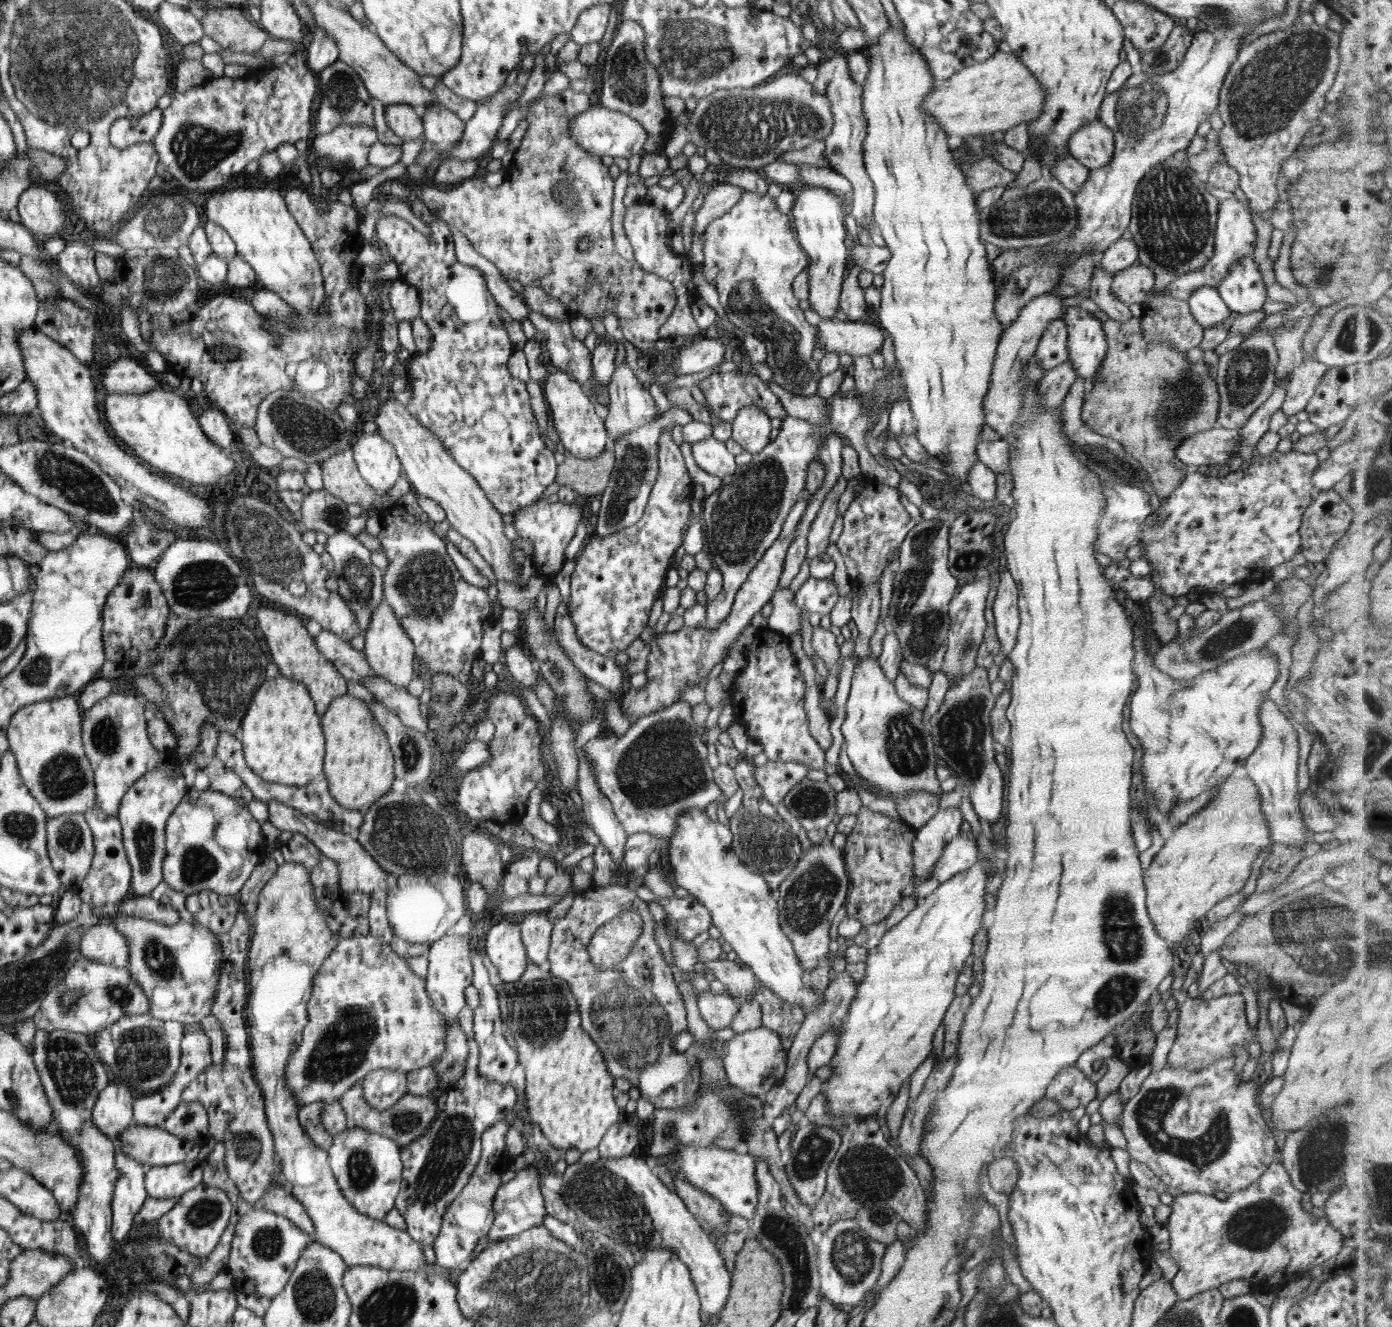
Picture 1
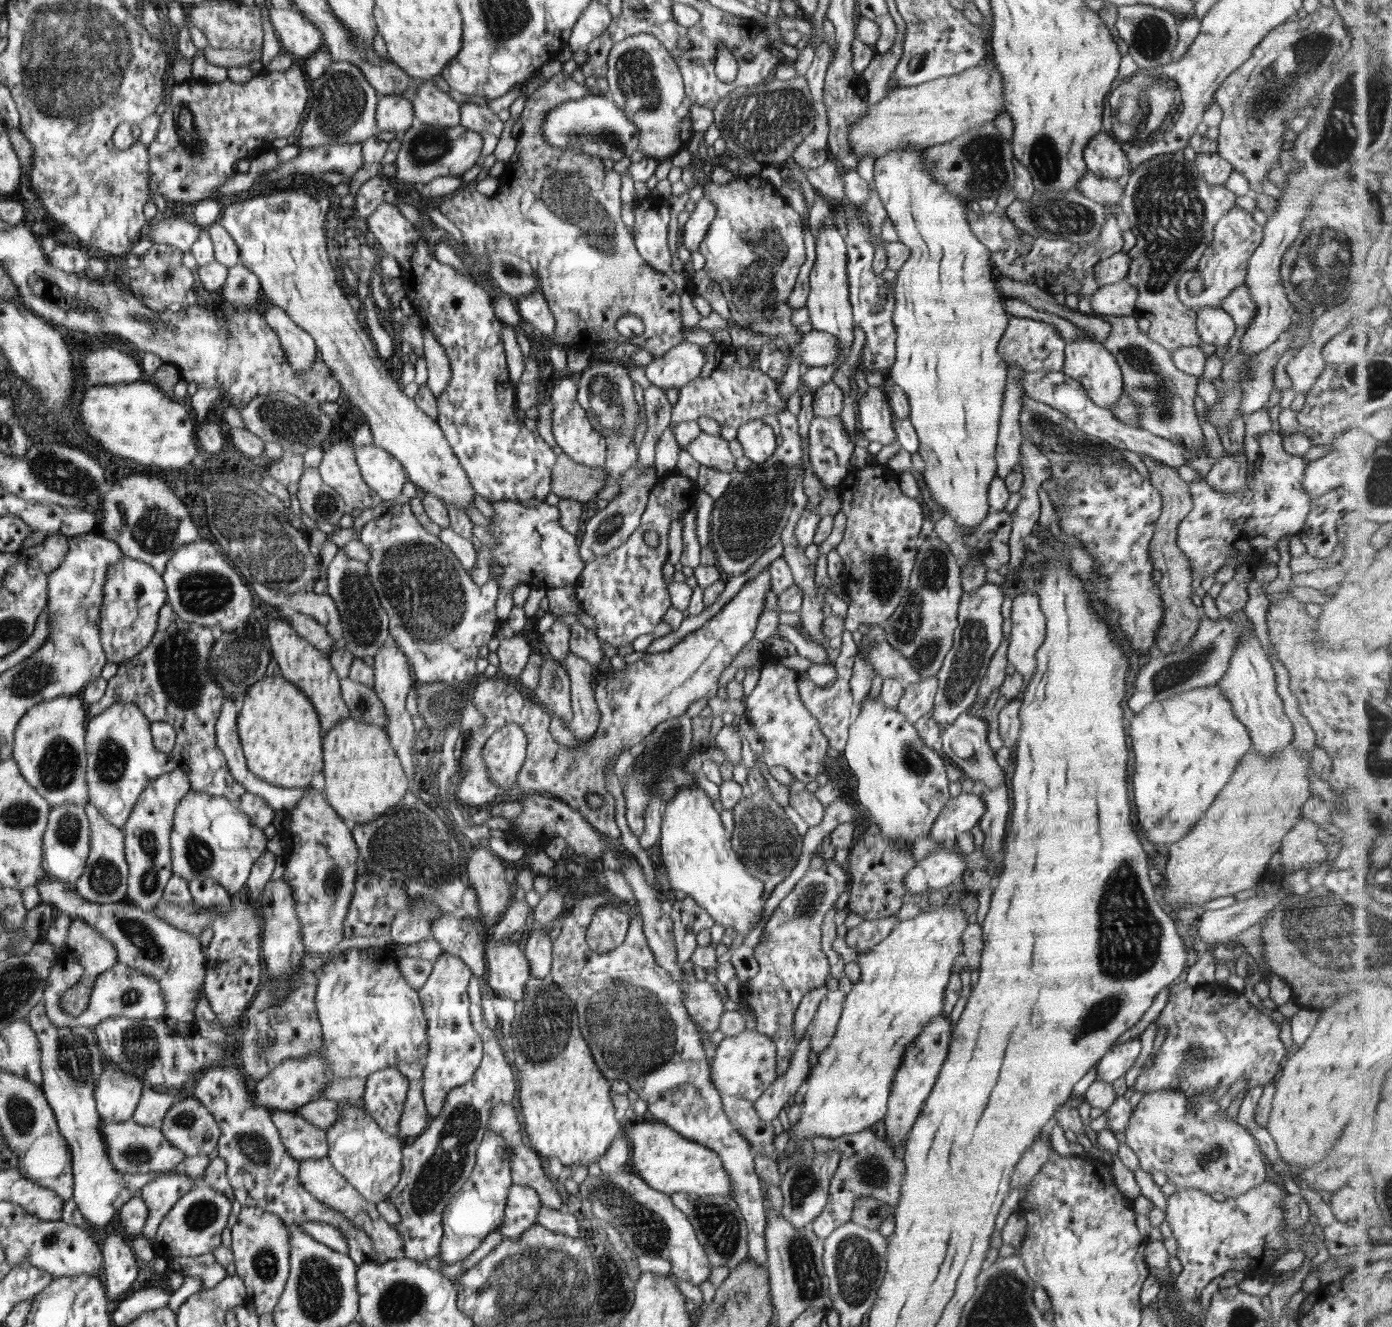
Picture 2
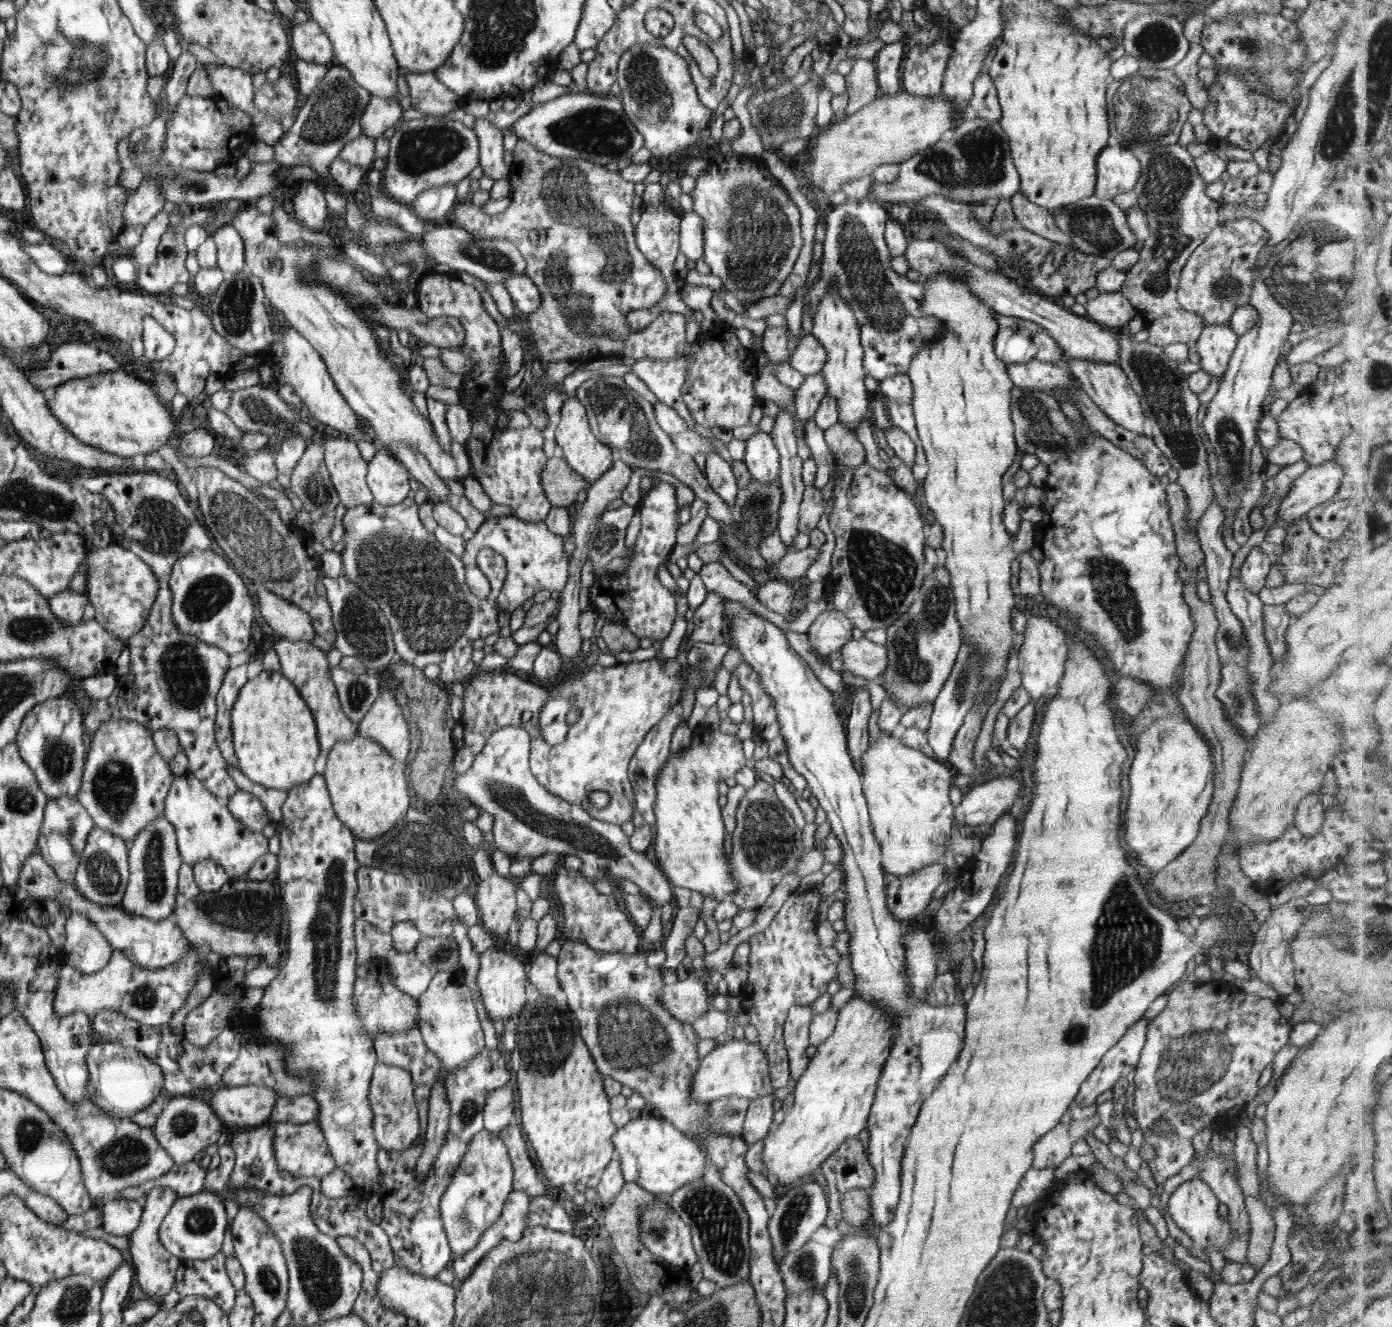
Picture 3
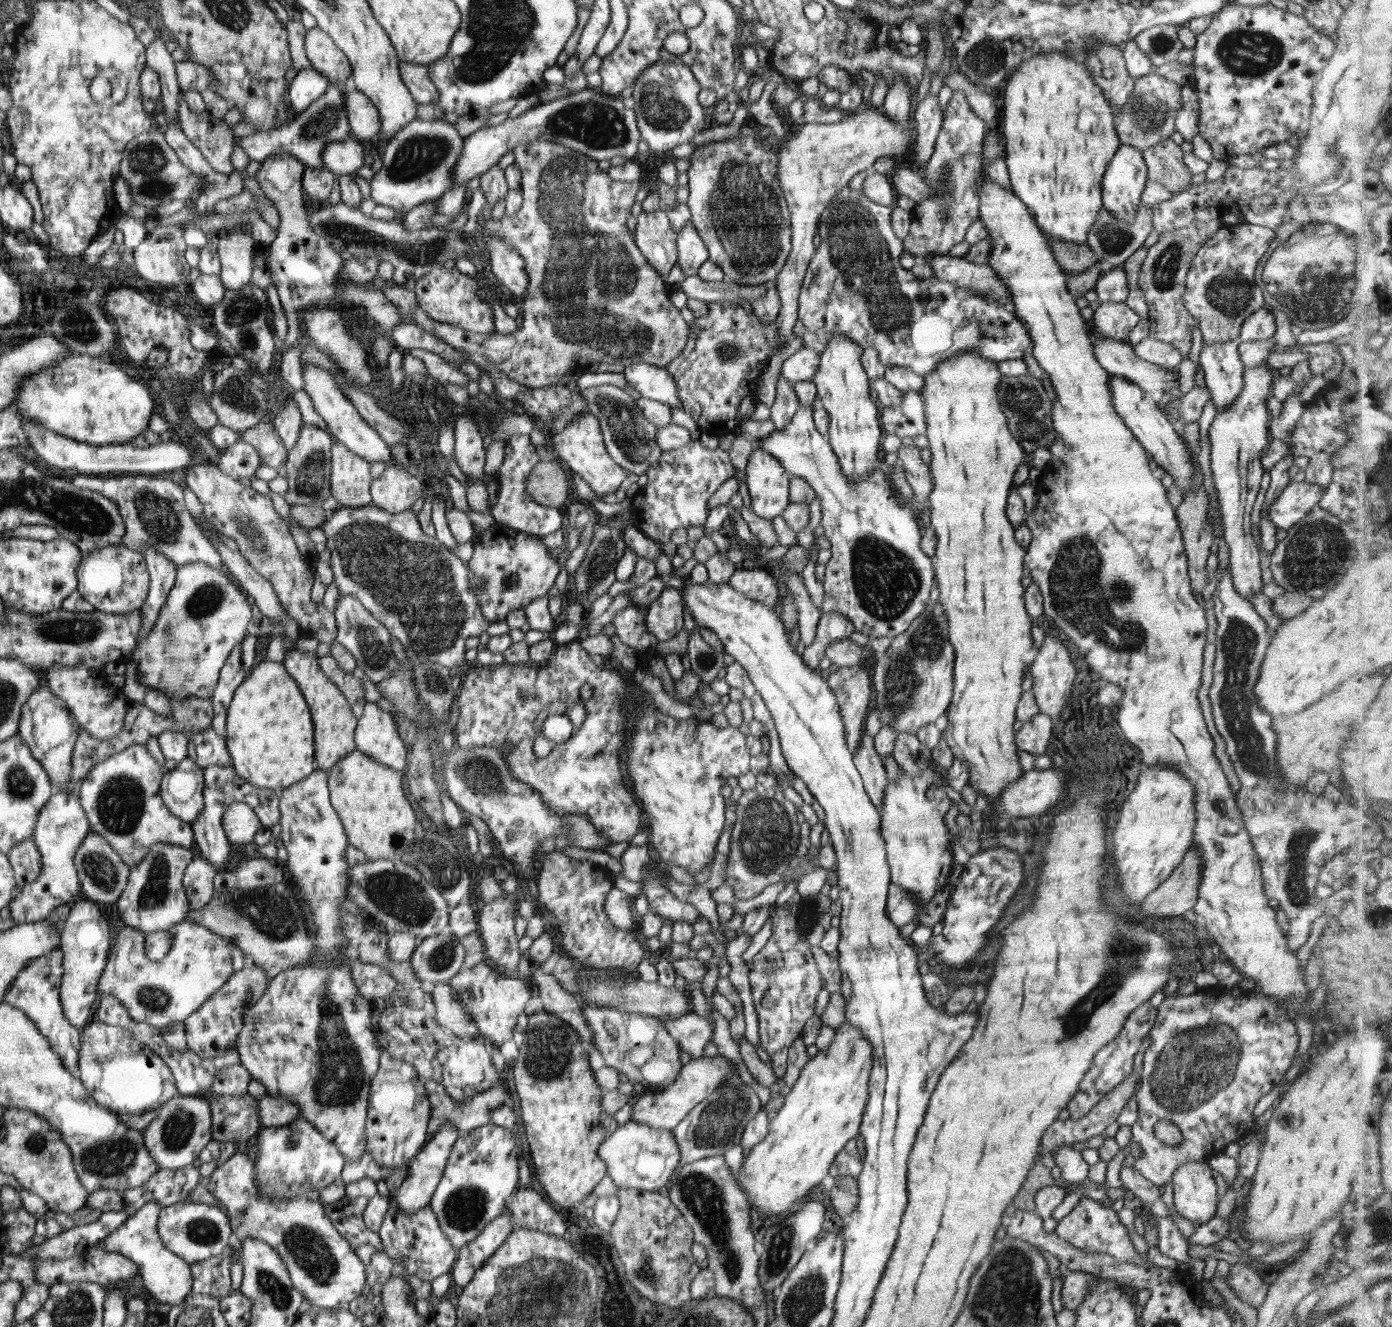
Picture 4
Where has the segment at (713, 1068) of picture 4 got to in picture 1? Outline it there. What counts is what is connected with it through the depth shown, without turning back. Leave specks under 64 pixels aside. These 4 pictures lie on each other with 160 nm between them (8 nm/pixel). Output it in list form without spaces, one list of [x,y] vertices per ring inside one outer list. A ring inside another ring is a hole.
[[[762,1026],[735,1033],[727,1040],[722,1056],[727,1080],[746,1096],[764,1096],[785,1075],[787,1053],[778,1032]]]

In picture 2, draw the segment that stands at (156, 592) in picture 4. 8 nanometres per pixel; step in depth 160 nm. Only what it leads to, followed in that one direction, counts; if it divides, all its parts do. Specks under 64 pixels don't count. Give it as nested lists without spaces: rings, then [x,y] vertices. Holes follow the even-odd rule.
[[[166,602],[161,608],[157,632],[150,645],[137,656],[118,664],[119,672],[108,681],[103,698],[90,705],[90,718],[102,714],[118,702],[136,704],[148,722],[166,722],[176,731],[175,748],[170,754],[174,757],[176,768],[182,768],[188,774],[192,791],[225,797],[236,803],[247,790],[230,772],[228,761],[216,741],[224,691],[211,675],[211,670],[214,674],[214,640],[214,630],[182,620],[172,605]]]

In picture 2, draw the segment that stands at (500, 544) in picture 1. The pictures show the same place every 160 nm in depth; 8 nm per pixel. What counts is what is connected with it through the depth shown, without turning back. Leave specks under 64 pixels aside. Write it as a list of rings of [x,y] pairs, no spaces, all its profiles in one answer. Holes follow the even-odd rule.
[[[326,190],[318,199],[313,194],[298,194],[297,192],[281,192],[270,196],[256,196],[250,200],[228,204],[222,210],[219,224],[234,239],[239,249],[240,262],[249,268],[259,278],[262,290],[271,300],[272,305],[280,306],[292,322],[303,328],[315,340],[318,356],[327,364],[334,378],[342,385],[344,397],[350,400],[362,414],[371,428],[373,444],[386,450],[392,456],[402,461],[409,473],[410,482],[422,488],[428,495],[438,497],[443,502],[451,502],[466,512],[473,504],[474,490],[470,476],[461,464],[453,448],[448,446],[448,438],[436,420],[426,416],[412,398],[400,392],[391,372],[380,362],[375,346],[368,340],[367,330],[362,328],[362,322],[356,320],[354,310],[350,308],[347,298],[340,292],[336,284],[334,270],[328,262],[326,252],[327,230],[324,234],[324,216],[329,214],[330,196]]]

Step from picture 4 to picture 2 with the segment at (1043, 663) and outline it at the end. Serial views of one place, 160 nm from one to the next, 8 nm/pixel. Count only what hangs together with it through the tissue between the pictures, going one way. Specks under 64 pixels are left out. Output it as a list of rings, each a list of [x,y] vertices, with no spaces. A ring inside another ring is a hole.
[[[1026,591],[1014,596],[1010,620],[1012,629],[1007,660],[1027,683],[1036,672],[1036,652],[1046,640],[1046,619],[1040,610],[1035,593]]]

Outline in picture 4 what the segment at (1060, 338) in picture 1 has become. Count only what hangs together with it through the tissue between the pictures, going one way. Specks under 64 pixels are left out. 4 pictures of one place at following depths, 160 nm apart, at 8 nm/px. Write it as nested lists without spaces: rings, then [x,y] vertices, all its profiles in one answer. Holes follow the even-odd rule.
[[[845,187],[820,215],[818,235],[822,242],[803,278],[793,330],[803,340],[803,346],[822,354],[829,338],[842,333],[863,349],[875,348],[882,366],[909,368],[924,377],[944,359],[962,351],[976,351],[995,363],[1025,358],[1026,350],[1033,348],[1033,340],[1027,324],[1020,322],[1011,310],[984,299],[971,288],[954,286],[934,276],[918,279],[900,264],[904,244],[894,235],[892,214],[892,208],[875,204],[864,192]]]

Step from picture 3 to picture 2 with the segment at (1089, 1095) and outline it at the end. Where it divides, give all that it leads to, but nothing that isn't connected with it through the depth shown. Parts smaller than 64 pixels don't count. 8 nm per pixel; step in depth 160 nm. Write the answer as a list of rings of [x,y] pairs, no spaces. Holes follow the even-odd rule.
[[[1139,1038],[1129,1039],[1117,1045],[1098,1062],[1098,1075],[1095,1081],[1113,1083],[1114,1080],[1125,1076],[1126,1072],[1134,1066],[1138,1054],[1140,1054],[1141,1043]]]

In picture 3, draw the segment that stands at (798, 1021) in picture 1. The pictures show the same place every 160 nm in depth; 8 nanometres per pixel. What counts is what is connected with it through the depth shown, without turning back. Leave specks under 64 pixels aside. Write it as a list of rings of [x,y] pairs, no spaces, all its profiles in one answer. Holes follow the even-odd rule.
[[[819,890],[796,892],[790,895],[762,933],[750,937],[750,970],[744,988],[739,992],[741,1008],[750,1016],[750,1024],[758,1032],[758,1044],[769,1060],[771,1083],[774,1089],[784,1088],[790,1080],[789,1056],[785,1047],[783,1028],[793,1006],[812,1006],[828,988],[828,983],[837,976],[837,964],[832,963],[820,949],[817,936],[818,906],[823,901]]]

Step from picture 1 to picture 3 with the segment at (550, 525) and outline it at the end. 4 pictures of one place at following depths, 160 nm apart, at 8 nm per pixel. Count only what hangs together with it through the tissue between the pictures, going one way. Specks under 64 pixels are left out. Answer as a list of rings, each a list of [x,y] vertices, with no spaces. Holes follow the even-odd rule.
[[[470,475],[466,476],[462,482],[466,498],[476,510],[485,516],[484,522],[474,533],[474,537],[467,541],[465,553],[461,557],[464,563],[465,581],[470,591],[482,599],[490,594],[491,584],[484,576],[480,556],[485,549],[492,549],[501,554],[507,564],[507,578],[497,598],[499,607],[503,611],[511,614],[516,608],[522,607],[524,601],[533,597],[539,590],[561,592],[570,578],[571,554],[564,549],[565,538],[550,532],[544,521],[533,523],[514,515],[501,517],[489,515],[488,511],[494,502],[482,491],[480,482]]]

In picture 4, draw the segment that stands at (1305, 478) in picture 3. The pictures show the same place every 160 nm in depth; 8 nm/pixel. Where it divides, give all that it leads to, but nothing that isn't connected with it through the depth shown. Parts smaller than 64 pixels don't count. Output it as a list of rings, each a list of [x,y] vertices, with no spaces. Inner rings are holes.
[[[1305,480],[1290,481],[1267,508],[1269,521],[1273,522],[1273,530],[1292,528],[1319,504],[1325,489]]]

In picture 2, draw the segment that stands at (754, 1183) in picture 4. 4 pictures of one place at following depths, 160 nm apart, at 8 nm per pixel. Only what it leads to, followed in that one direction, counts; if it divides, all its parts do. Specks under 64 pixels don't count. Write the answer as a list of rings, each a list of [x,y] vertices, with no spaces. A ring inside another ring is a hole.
[[[959,903],[953,907],[945,904],[932,909],[924,908],[915,917],[898,922],[888,937],[857,956],[856,962],[861,968],[860,980],[853,983],[851,991],[845,995],[841,1017],[829,1047],[818,1054],[818,1065],[812,1067],[805,1080],[808,1089],[804,1095],[801,1116],[796,1125],[790,1125],[781,1140],[781,1154],[792,1154],[798,1150],[802,1152],[805,1139],[811,1142],[814,1138],[834,1140],[869,1129],[884,1120],[892,1083],[907,1046],[915,1042],[924,1027],[943,1012],[945,988],[953,973],[952,965],[963,952],[961,937],[967,928],[966,921]]]

